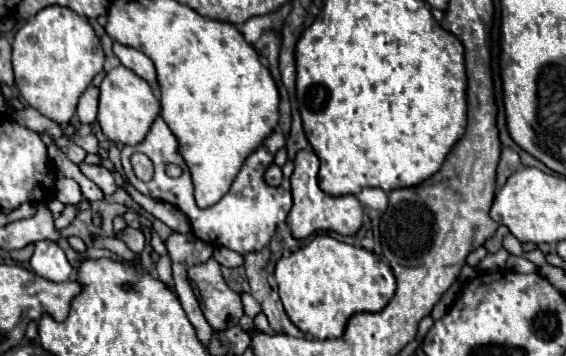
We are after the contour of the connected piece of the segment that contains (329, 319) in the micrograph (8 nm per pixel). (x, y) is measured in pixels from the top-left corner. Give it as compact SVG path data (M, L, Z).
M316 235L306 247L276 263L278 293L286 315L314 339L342 337L346 323L356 313L382 311L396 291L392 269L372 251L338 241L330 235Z

